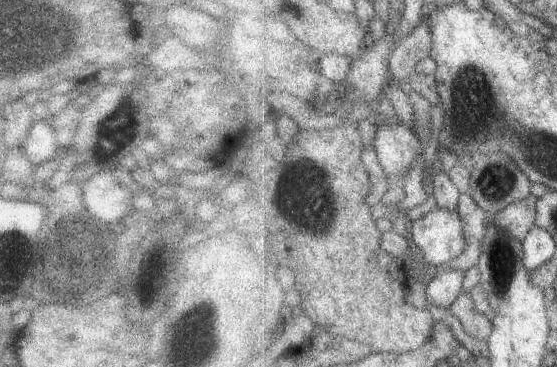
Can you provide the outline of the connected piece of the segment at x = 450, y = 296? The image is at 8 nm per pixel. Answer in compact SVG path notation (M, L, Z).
M447 270L437 278L428 282L427 298L429 302L443 310L444 315L463 295L463 282L467 272L463 270Z

